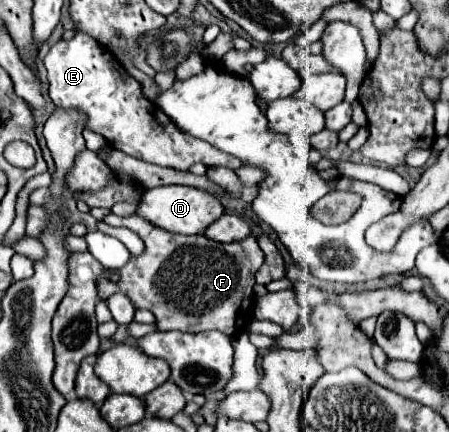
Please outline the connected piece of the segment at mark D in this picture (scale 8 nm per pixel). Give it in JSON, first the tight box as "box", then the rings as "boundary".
{"box":[137,186,223,234],"boundary":[[[157,186],[145,190],[143,198],[139,200],[137,214],[153,226],[173,234],[203,234],[205,228],[223,214],[223,206],[213,194],[201,192],[191,186]]]}

